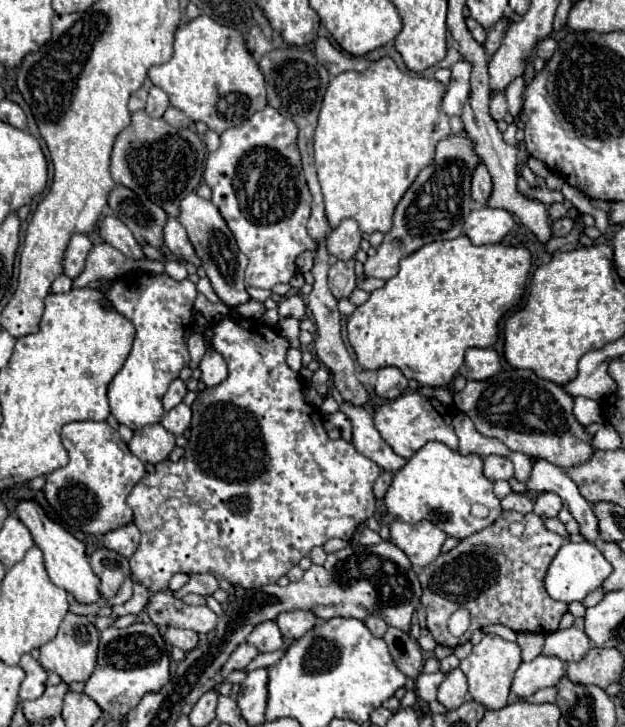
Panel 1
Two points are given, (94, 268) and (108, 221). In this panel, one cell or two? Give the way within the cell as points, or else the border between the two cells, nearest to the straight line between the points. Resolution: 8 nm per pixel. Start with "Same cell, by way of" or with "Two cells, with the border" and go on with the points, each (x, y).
Two cells, with the border (99, 240), (110, 244), (113, 248), (127, 256), (127, 258), (140, 260), (144, 257)

